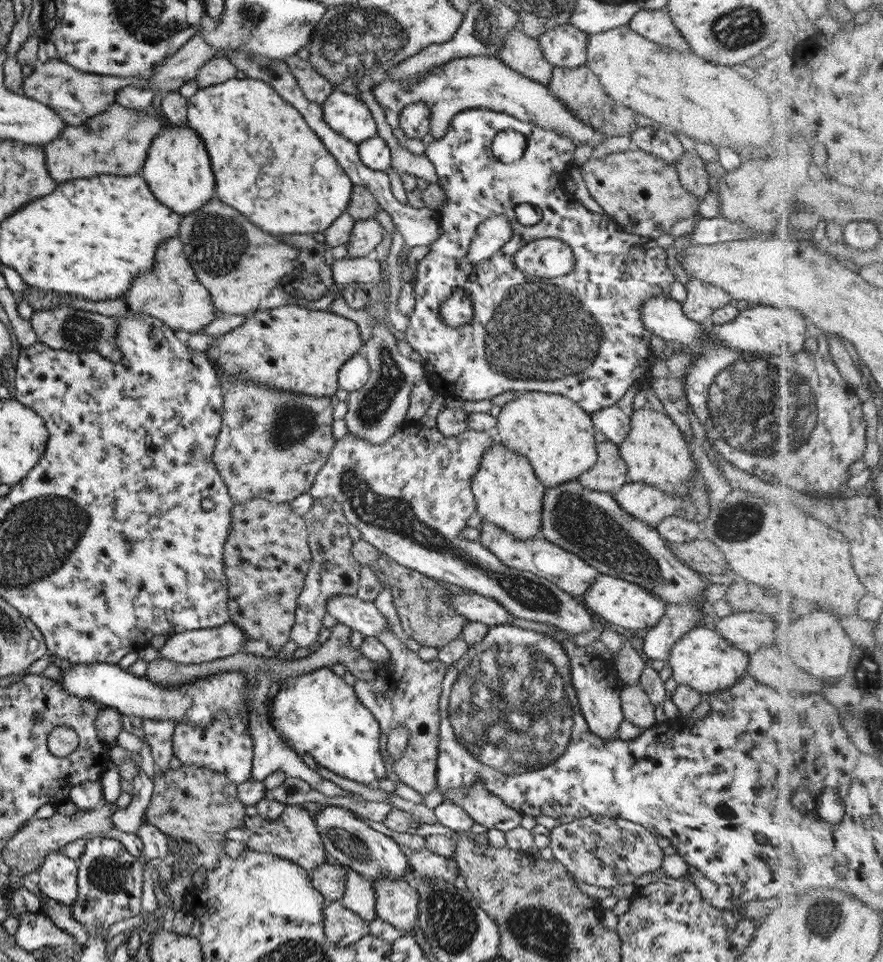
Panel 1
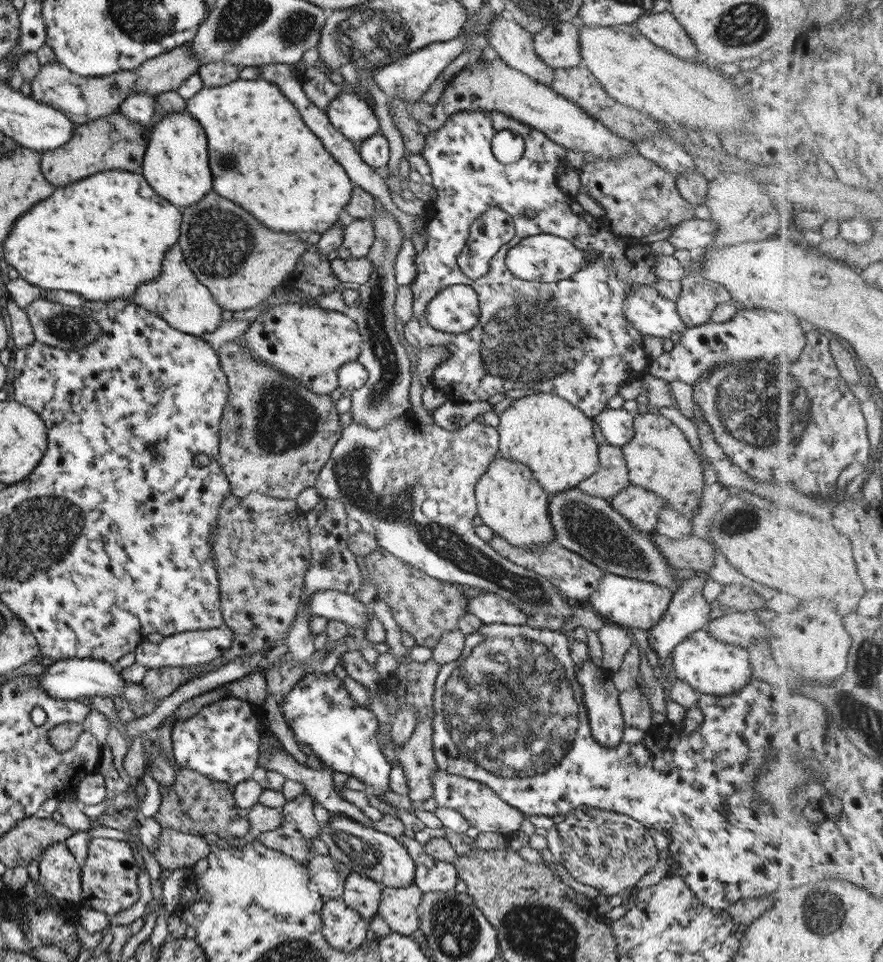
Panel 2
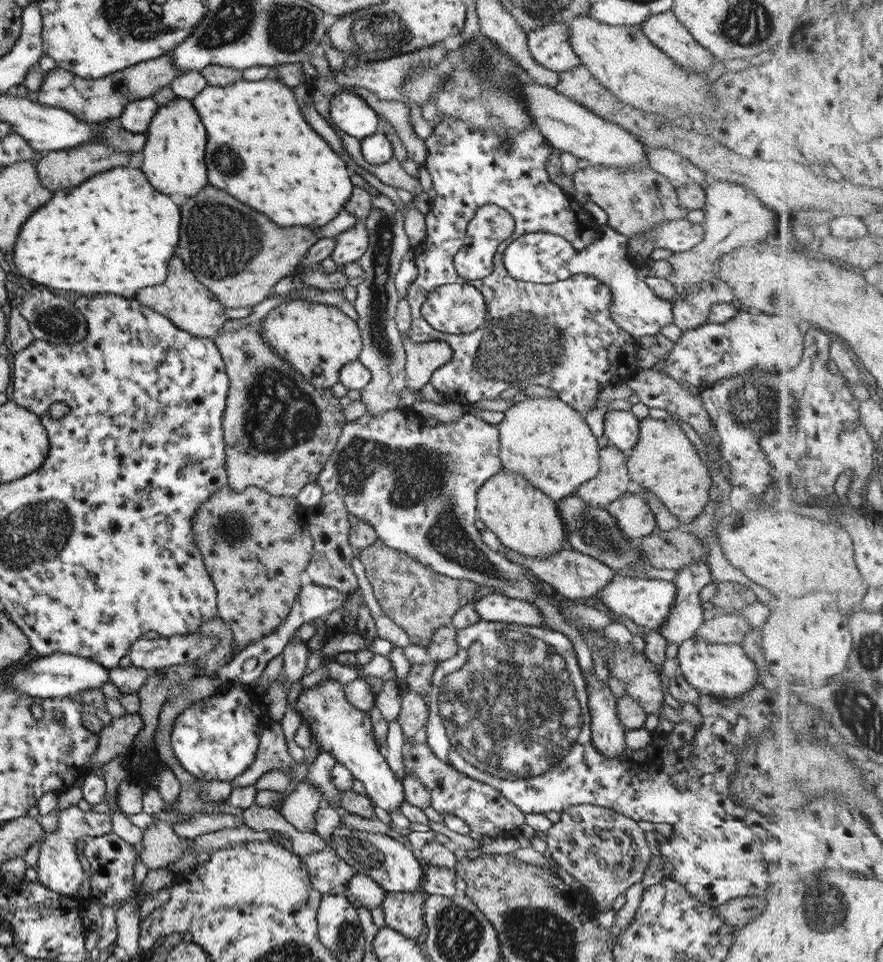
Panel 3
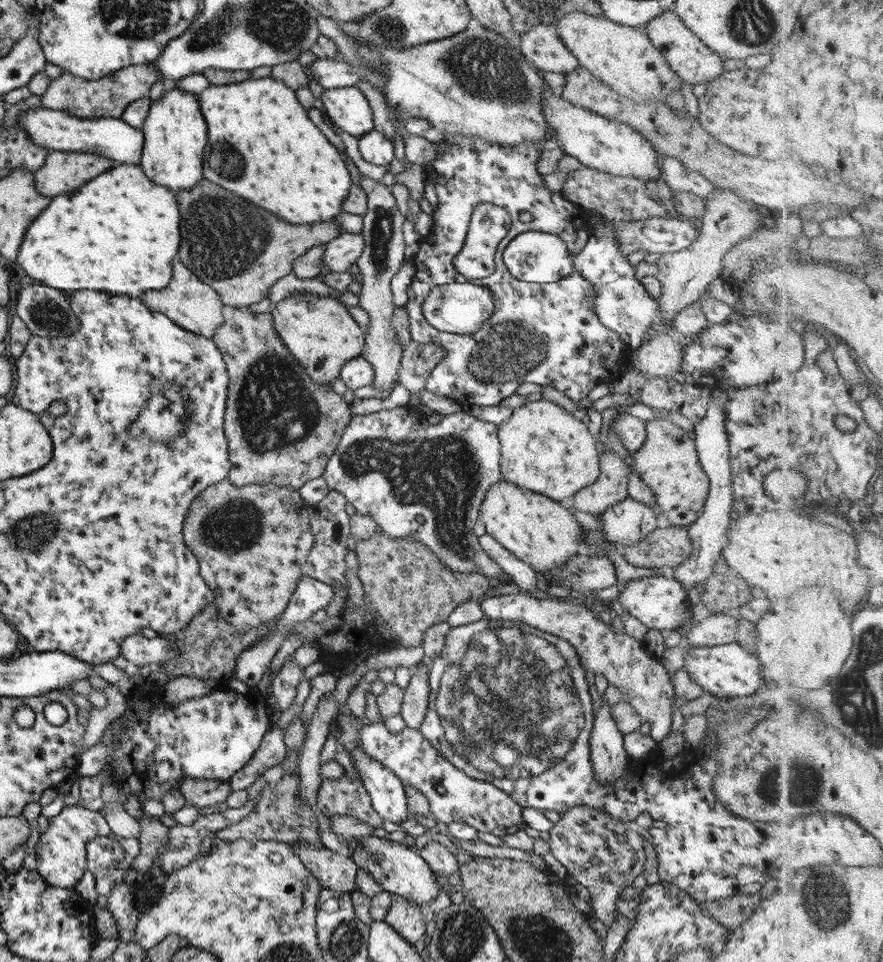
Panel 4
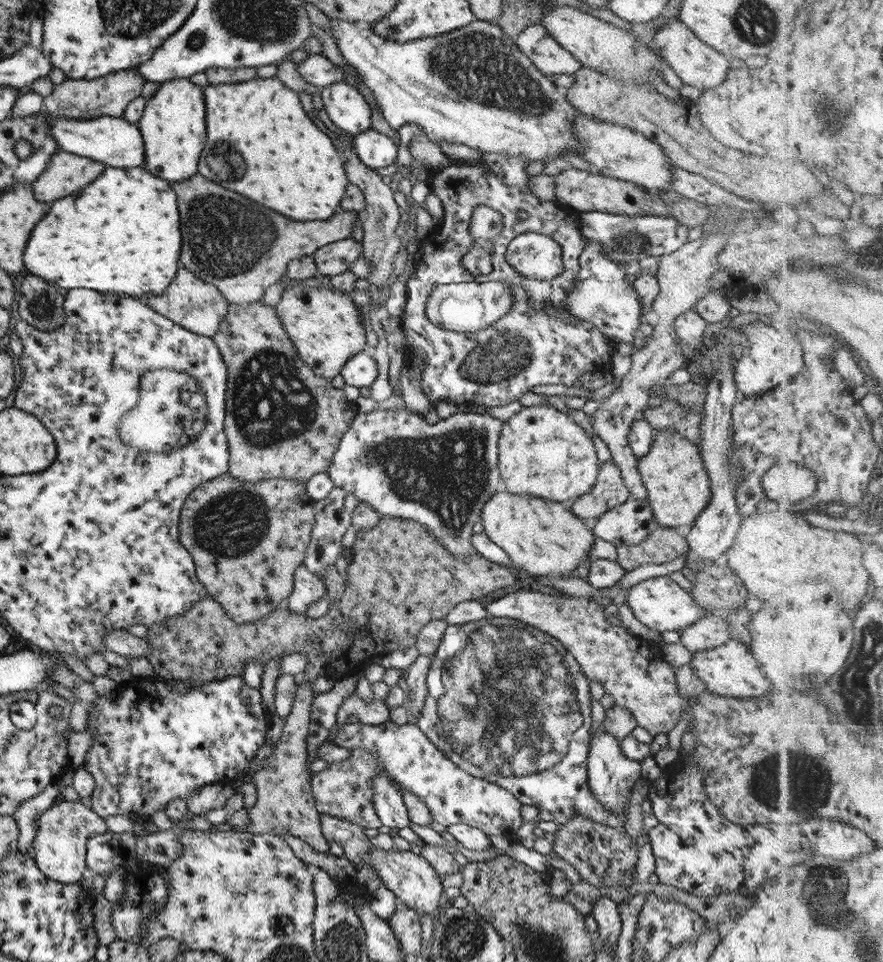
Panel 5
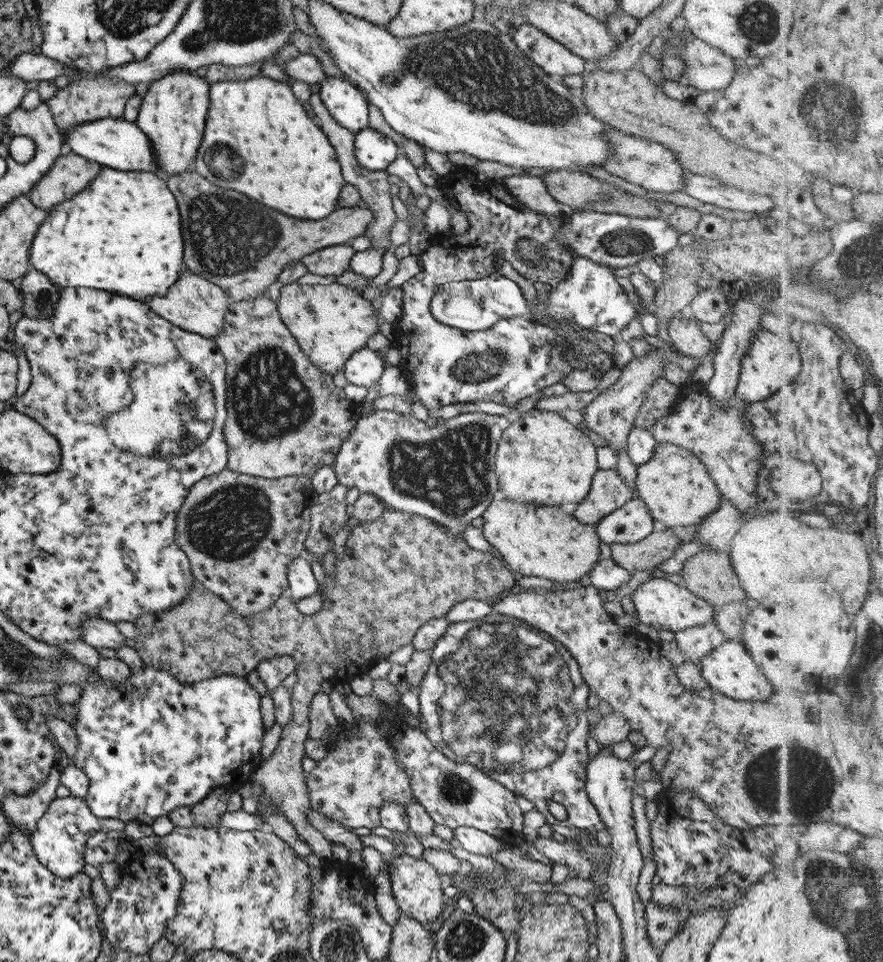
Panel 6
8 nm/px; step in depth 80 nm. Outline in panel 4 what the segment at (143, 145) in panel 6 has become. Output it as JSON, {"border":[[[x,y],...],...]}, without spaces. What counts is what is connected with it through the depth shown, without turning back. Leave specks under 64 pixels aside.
{"border":[[[39,106],[24,110],[17,121],[19,125],[23,125],[23,131],[30,136],[33,144],[49,151],[95,153],[111,159],[115,167],[119,164],[135,164],[140,160],[144,139],[142,132],[129,127],[120,118],[80,119],[68,115],[65,111]]]}

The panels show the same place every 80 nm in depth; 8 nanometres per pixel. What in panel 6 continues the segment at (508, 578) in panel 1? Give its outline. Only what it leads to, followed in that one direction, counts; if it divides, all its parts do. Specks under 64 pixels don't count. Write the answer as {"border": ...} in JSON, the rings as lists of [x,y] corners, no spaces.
{"border":[[[389,410],[371,411],[362,414],[354,422],[350,434],[346,435],[335,453],[331,469],[337,483],[347,488],[355,486],[360,494],[372,494],[385,509],[422,516],[443,526],[448,534],[462,535],[471,520],[481,516],[493,498],[499,496],[494,474],[494,454],[497,441],[509,423],[505,416],[469,412],[447,418],[429,428],[411,414],[403,416]]]}

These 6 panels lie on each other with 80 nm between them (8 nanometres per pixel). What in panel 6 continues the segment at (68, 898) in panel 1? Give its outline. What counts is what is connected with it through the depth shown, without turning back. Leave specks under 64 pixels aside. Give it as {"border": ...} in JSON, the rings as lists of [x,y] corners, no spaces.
{"border":[[[69,795],[55,797],[48,804],[45,813],[37,820],[35,831],[31,833],[29,841],[39,864],[51,872],[51,875],[68,880],[82,872],[85,842],[92,836],[92,833],[100,831],[102,831],[100,819],[89,812],[85,801]]]}

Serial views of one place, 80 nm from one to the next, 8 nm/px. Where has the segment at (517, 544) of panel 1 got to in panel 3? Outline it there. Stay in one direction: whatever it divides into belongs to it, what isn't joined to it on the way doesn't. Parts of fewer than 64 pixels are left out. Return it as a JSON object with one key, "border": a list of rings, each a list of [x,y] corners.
{"border":[[[501,545],[501,550],[506,554],[506,558],[512,563],[528,568],[538,579],[543,580],[551,586],[557,598],[589,598],[599,592],[608,580],[615,574],[615,571],[605,566],[598,560],[591,558],[571,548],[559,549],[557,552],[546,556],[544,559],[534,559],[523,556],[510,548]]]}

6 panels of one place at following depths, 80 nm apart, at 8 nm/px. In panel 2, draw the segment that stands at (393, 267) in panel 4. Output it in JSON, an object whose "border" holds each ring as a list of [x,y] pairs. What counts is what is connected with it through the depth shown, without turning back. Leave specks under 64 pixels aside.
{"border":[[[375,211],[371,216],[370,221],[374,228],[374,239],[370,249],[367,253],[367,260],[372,266],[369,278],[358,287],[360,293],[361,304],[357,305],[357,318],[354,320],[357,325],[359,335],[361,336],[360,352],[356,361],[365,368],[368,373],[367,381],[359,388],[351,392],[351,413],[352,422],[358,422],[365,428],[381,428],[384,424],[390,422],[394,418],[401,417],[403,413],[409,412],[410,404],[408,400],[408,388],[411,381],[411,364],[407,358],[407,353],[404,346],[399,342],[399,334],[395,331],[394,320],[396,318],[394,313],[394,300],[397,284],[394,281],[394,260],[397,253],[400,251],[402,243],[402,234],[400,233],[397,221],[386,211]]]}

